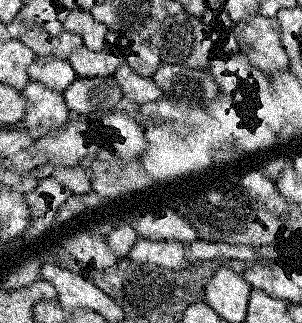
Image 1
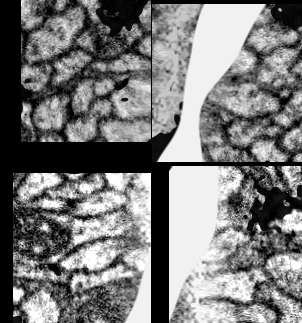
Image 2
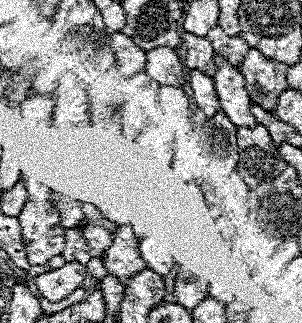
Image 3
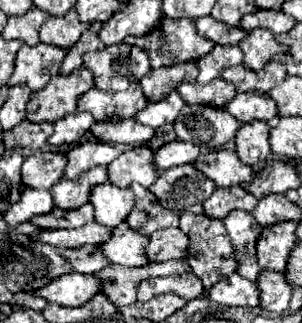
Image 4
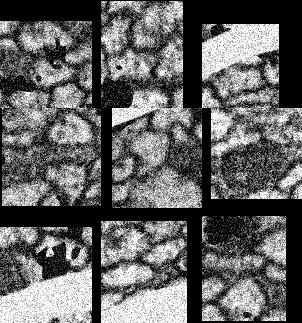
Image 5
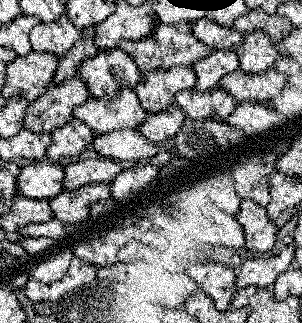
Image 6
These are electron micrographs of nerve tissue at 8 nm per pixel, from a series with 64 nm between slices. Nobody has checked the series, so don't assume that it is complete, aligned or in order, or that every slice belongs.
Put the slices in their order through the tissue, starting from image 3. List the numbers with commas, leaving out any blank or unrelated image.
3, 1, 2, 4, 6, 5

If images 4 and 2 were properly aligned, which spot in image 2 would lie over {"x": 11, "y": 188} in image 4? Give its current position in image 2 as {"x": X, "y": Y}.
{"x": 25, "y": 134}

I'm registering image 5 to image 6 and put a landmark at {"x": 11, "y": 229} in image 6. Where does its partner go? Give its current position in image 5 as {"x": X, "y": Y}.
{"x": 226, "y": 97}

